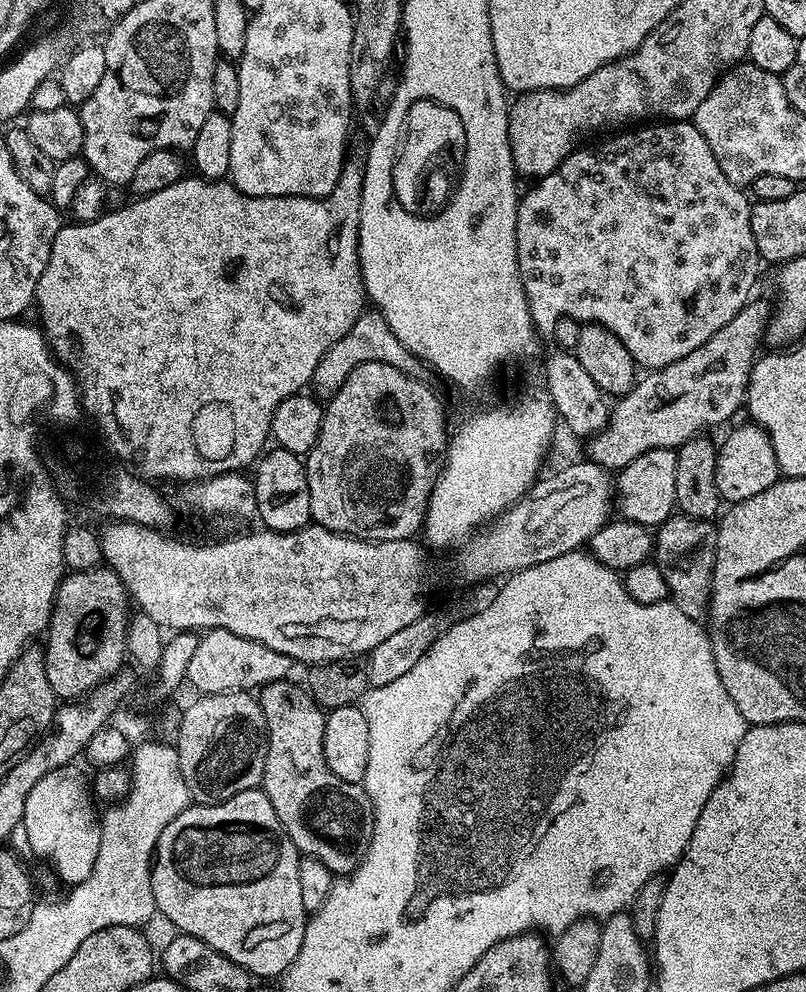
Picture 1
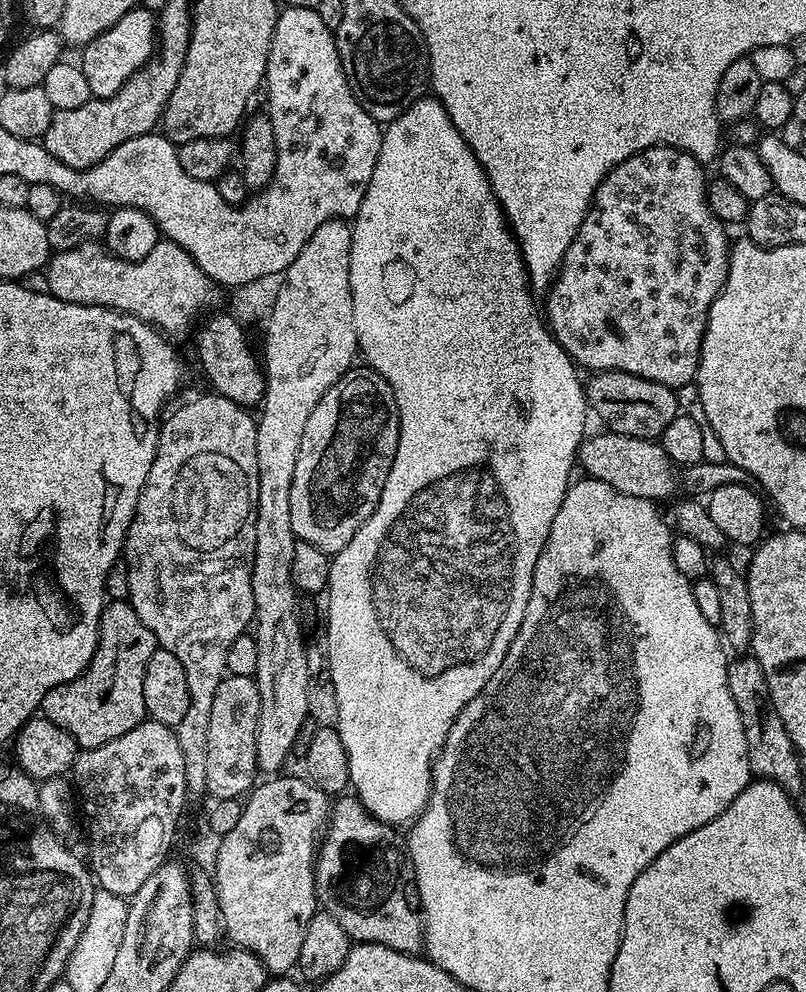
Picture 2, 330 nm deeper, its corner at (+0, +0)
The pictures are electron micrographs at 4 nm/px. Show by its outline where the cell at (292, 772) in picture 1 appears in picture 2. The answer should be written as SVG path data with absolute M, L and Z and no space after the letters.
M344 794L337 800L331 805L328 827L316 854L319 907L346 930L349 941L419 953L426 944L424 921L421 913L408 905L414 876L401 841L396 841L397 829L371 816L355 795Z

